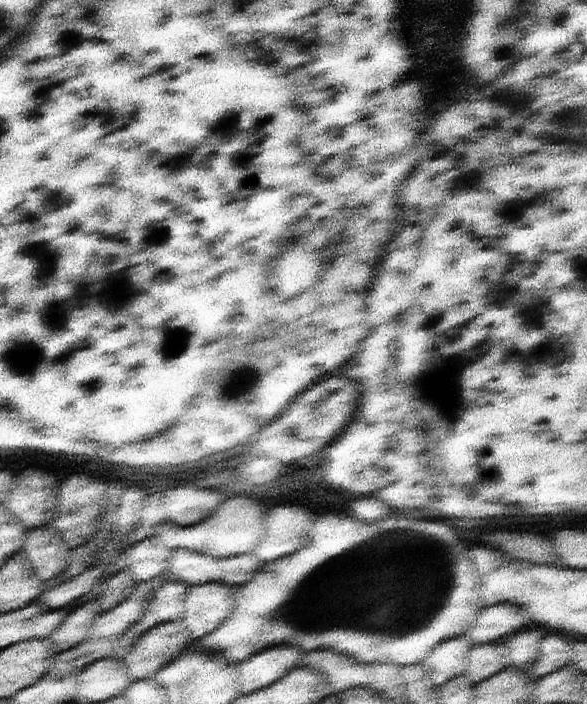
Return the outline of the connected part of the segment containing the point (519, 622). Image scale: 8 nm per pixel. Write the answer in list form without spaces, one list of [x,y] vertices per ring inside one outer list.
[[[495,604],[484,608],[472,628],[472,640],[480,644],[498,642],[518,628],[530,624],[532,618],[517,604]]]

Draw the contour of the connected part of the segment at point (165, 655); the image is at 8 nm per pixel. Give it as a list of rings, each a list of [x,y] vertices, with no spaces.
[[[186,620],[168,621],[168,624],[155,626],[144,635],[126,656],[128,672],[135,681],[154,678],[193,641]]]

